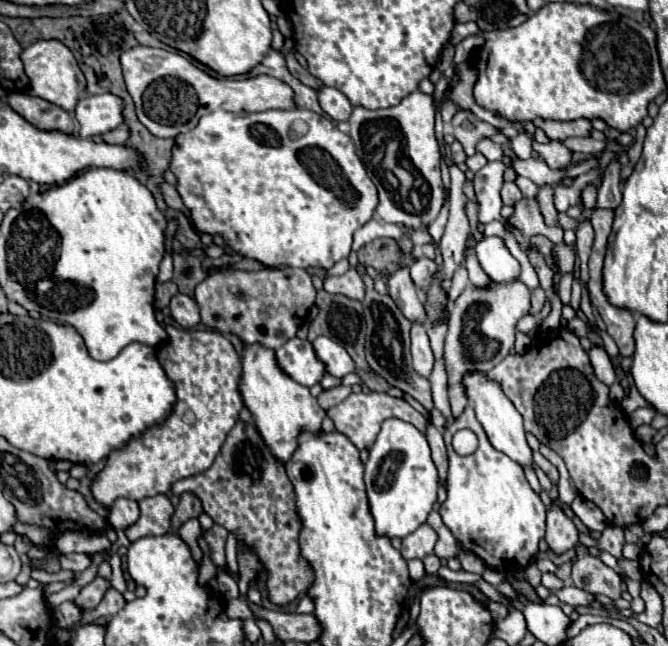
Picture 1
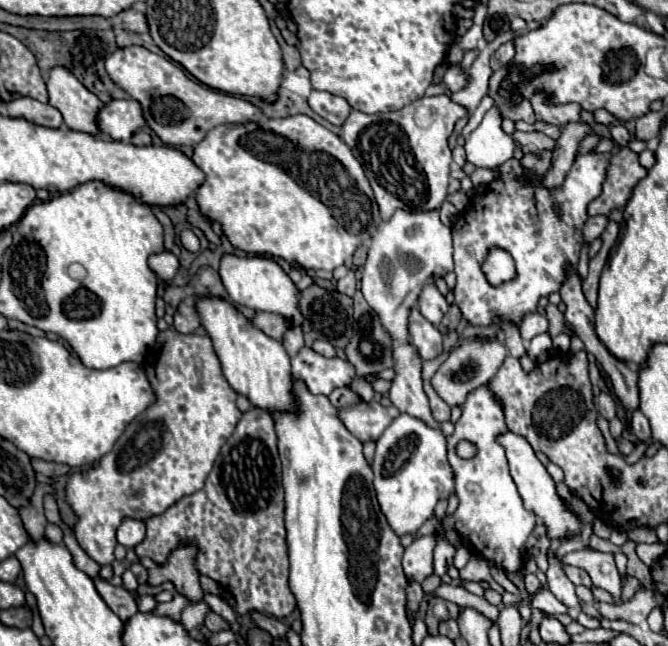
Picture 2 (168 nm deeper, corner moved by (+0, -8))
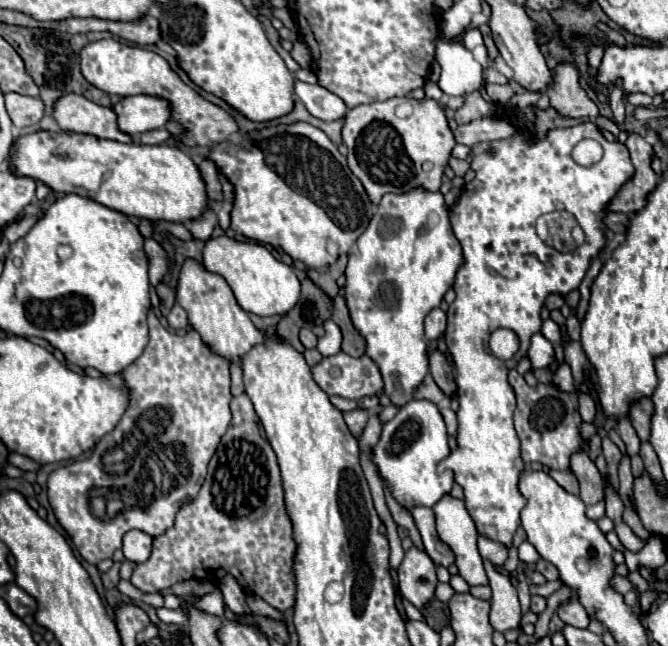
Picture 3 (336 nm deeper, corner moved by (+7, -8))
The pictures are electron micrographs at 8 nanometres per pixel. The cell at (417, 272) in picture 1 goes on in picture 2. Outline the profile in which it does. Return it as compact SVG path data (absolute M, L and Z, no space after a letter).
M433 283L423 287L423 293L419 297L419 311L435 327L441 323L443 315L449 311L449 303L445 301L445 297L439 293L439 289Z

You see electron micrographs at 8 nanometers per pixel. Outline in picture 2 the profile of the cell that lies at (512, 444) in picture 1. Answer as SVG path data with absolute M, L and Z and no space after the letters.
M511 431L501 435L499 443L507 451L507 459L509 459L509 467L511 467L511 477L513 477L517 489L519 489L523 505L531 513L535 513L535 517L545 525L545 535L549 539L575 539L577 533L581 531L581 519L559 497L553 477L547 473L545 465L541 465L541 461L535 457L535 451L531 449L531 445L527 441L523 441L523 437L519 437L519 435L511 433Z

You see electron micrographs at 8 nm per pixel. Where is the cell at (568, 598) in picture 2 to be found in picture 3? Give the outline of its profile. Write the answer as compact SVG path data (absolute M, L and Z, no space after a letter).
M564 601L558 605L558 617L572 625L572 627L588 627L588 613L584 613L584 607L580 605L580 601Z

